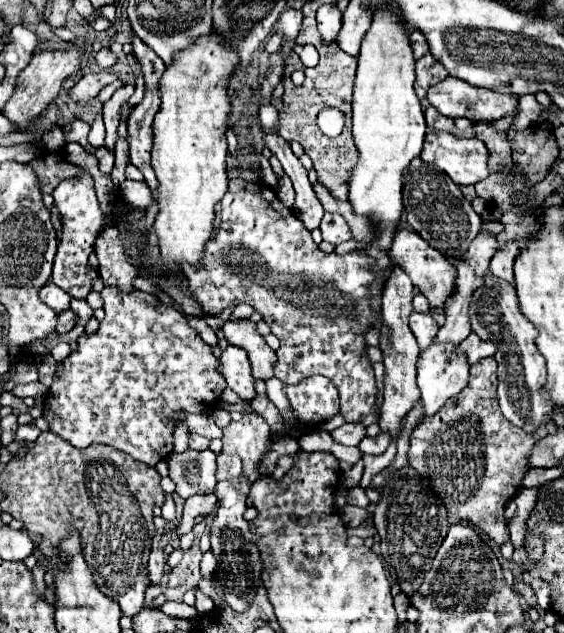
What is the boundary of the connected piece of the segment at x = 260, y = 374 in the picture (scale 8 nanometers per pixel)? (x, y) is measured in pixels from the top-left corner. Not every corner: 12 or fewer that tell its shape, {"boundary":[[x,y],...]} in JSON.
{"boundary":[[249,318],[227,320],[225,340],[249,354],[253,376],[273,376],[275,352]]}

